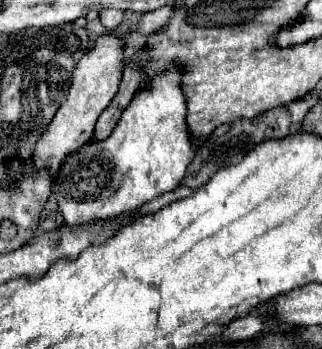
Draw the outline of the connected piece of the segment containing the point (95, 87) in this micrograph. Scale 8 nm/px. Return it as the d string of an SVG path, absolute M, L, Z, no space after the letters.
M110 32L110 34L98 36L94 46L78 60L78 64L74 68L70 90L68 90L68 98L58 108L56 116L52 118L50 126L44 130L44 134L40 136L40 140L36 142L36 148L34 148L36 164L50 166L52 176L58 174L62 160L70 152L78 150L88 138L92 138L98 116L102 114L102 110L110 104L110 100L118 92L118 84L122 80L122 70L124 70L124 50L126 50L126 42L118 34Z

